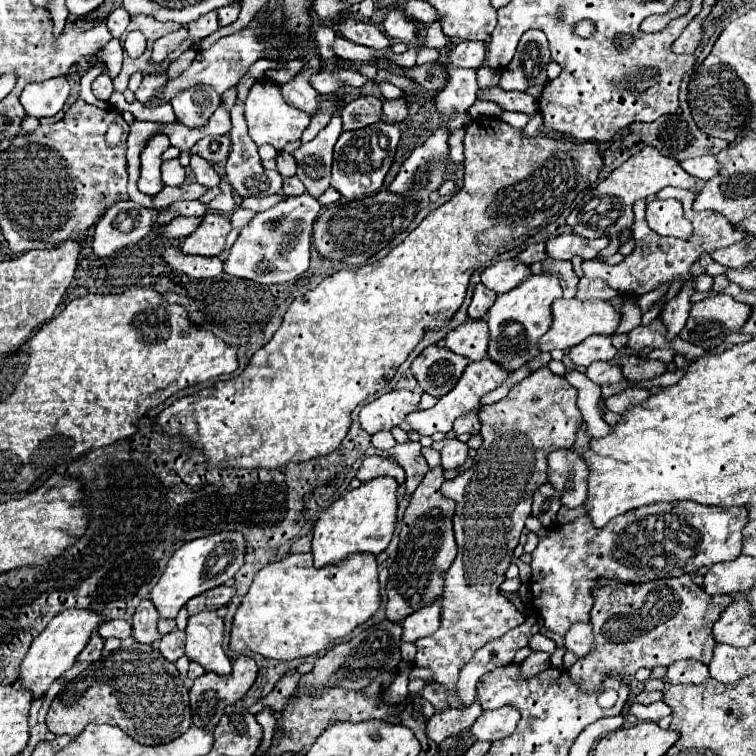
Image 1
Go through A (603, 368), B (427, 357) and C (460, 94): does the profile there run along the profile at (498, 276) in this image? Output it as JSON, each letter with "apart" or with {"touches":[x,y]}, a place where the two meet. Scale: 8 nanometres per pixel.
{"A":"apart","B":"apart","C":"apart"}

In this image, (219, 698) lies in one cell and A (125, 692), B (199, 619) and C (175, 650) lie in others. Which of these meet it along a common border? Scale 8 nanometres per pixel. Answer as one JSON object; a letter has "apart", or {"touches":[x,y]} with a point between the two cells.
{"A":{"touches":[189,707]},"B":{"touches":[221,675]},"C":"apart"}

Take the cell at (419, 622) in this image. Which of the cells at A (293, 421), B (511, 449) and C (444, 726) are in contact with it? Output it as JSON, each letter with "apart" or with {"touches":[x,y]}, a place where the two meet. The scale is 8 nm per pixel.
{"A":"apart","B":{"touches":[439,625]},"C":"apart"}

